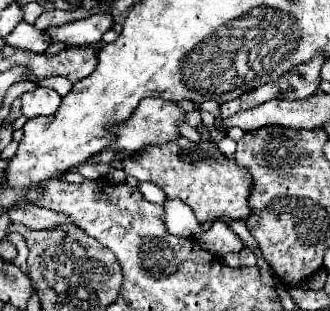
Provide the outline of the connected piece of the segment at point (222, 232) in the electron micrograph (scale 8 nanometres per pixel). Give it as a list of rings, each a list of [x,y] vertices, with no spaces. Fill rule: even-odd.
[[[215,220],[213,226],[201,234],[201,248],[213,252],[215,256],[225,256],[229,252],[239,252],[243,244],[225,222]]]

